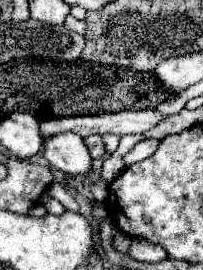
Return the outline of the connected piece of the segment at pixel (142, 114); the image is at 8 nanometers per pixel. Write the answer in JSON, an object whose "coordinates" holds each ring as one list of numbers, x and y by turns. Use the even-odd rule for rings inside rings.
{"coordinates":[[123,110,113,114,95,114,95,116,67,116,51,118,41,122,41,136,53,136,59,132,75,132,83,138,91,134,145,134,165,116,159,110]]}

